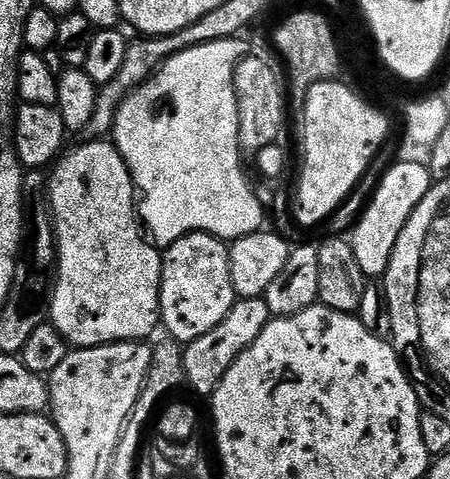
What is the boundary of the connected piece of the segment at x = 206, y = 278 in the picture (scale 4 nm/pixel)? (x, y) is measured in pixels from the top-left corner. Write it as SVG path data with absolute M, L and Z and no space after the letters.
M189 233L164 250L161 262L160 324L170 338L182 343L207 335L231 311L235 294L226 242L209 233Z

